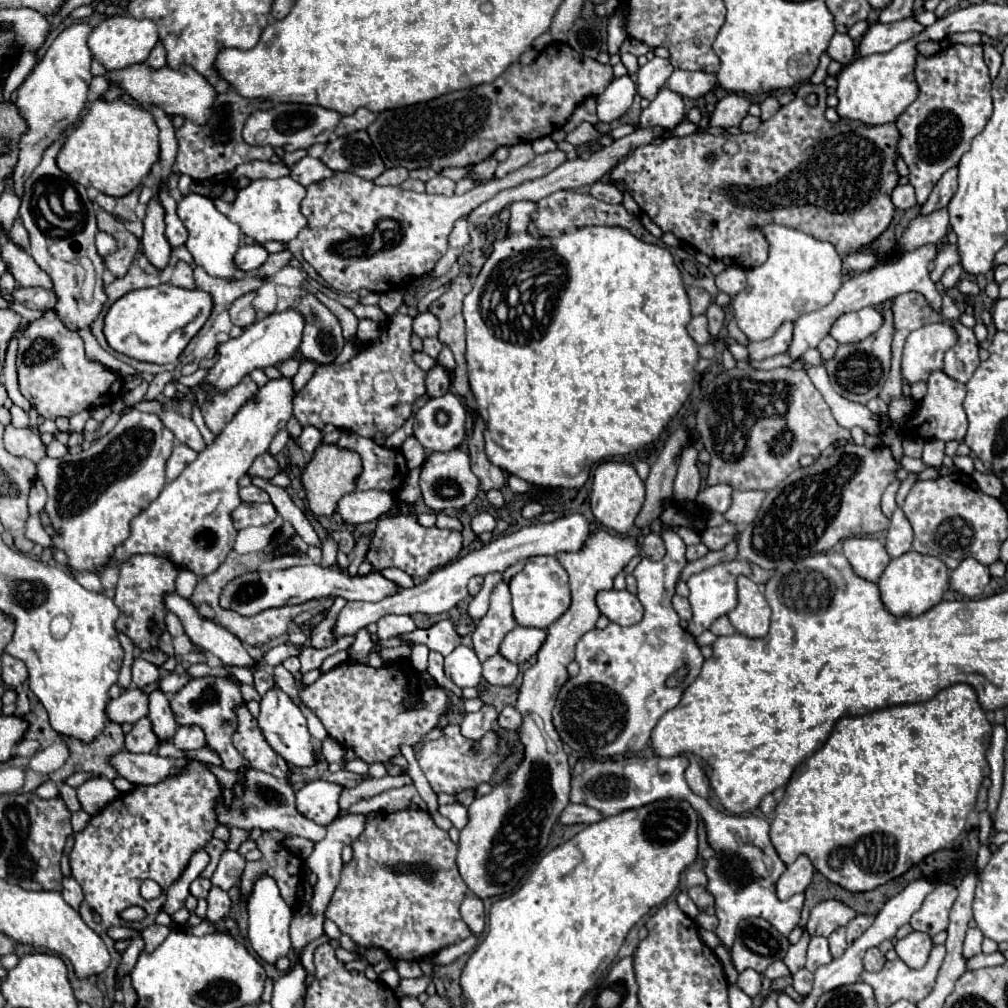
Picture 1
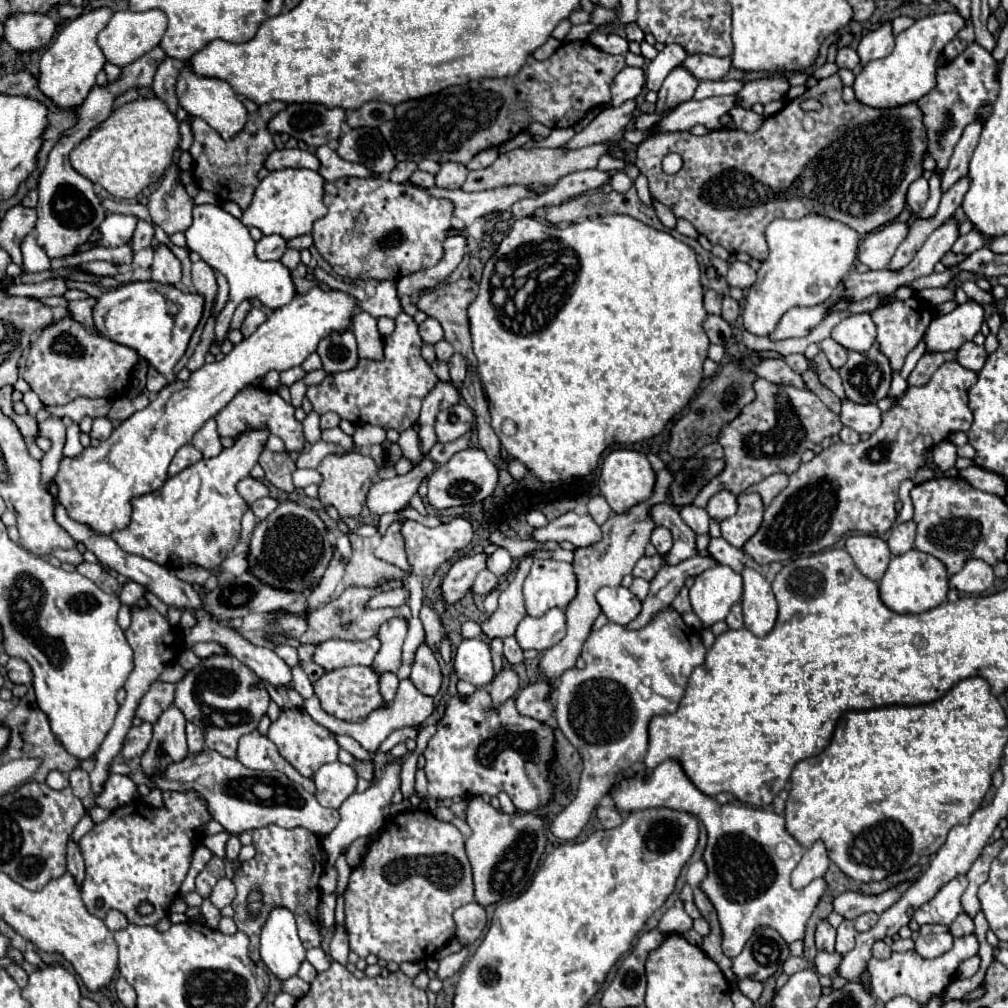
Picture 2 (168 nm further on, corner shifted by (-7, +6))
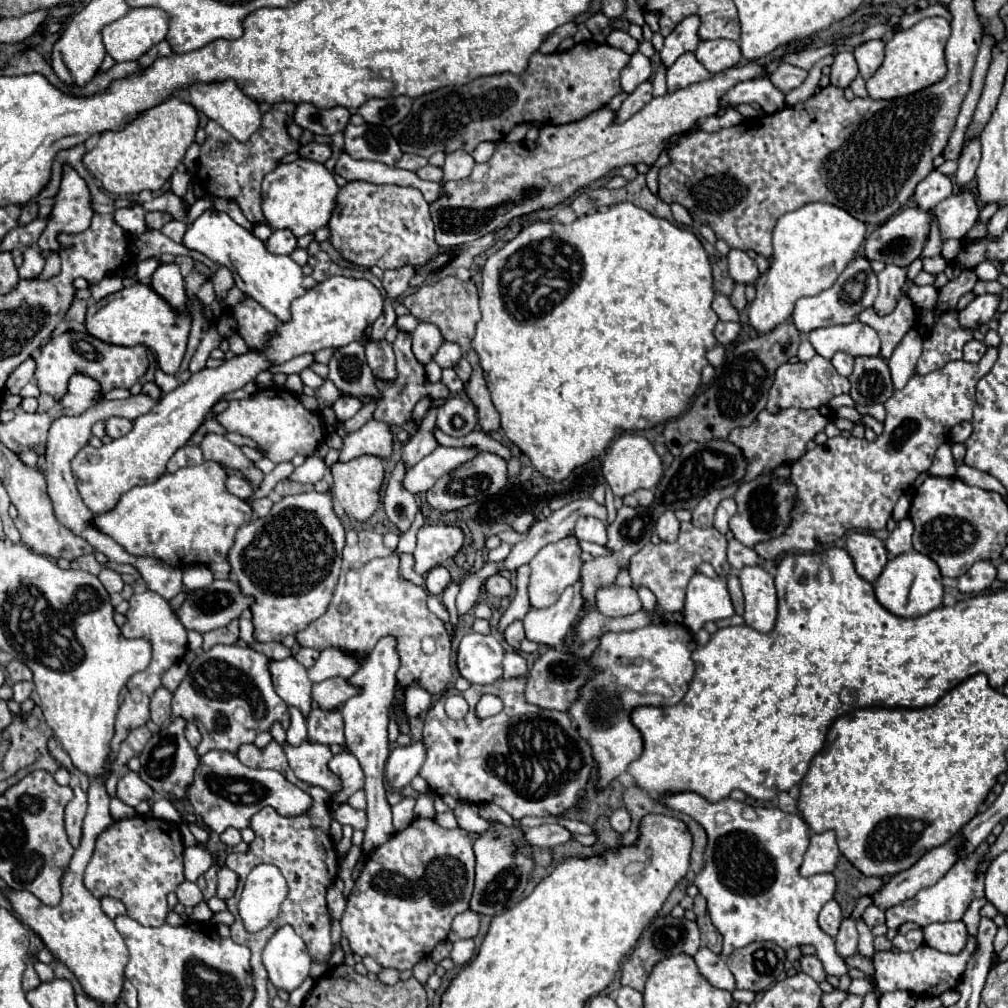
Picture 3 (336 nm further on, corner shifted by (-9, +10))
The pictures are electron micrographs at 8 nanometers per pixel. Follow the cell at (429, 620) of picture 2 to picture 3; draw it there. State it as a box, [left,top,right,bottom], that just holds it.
[295,555,451,695]

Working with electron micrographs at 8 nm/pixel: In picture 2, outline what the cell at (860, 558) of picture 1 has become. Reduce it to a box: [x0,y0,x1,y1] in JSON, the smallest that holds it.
[847,535,891,581]

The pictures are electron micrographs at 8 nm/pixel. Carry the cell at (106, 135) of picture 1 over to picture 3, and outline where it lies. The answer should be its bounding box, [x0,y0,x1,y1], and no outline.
[83,97,197,195]

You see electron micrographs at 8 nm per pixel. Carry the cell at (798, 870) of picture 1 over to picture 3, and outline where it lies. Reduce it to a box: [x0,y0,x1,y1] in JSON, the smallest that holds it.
[801,831,841,877]

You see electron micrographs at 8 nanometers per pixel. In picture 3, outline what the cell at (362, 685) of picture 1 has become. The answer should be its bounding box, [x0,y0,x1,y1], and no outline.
[313,677,359,711]

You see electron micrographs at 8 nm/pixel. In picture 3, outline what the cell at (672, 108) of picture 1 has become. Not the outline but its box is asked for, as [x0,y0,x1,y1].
[667,53,711,93]

